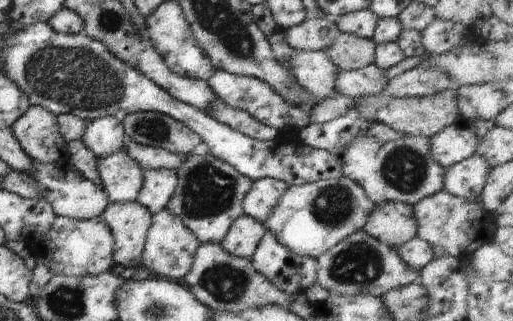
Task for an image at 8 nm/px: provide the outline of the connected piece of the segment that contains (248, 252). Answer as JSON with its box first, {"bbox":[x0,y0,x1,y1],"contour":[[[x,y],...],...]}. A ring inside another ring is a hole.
{"bbox":[221,214,266,259],"contour":[[[244,214],[235,220],[221,244],[232,255],[251,259],[266,230],[261,221]]]}

